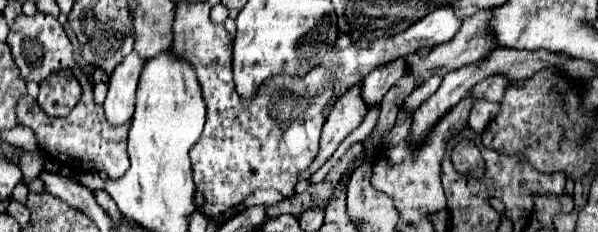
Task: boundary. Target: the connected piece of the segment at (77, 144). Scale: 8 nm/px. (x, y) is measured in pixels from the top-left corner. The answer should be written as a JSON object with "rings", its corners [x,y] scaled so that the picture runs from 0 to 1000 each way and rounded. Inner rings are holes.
{"rings":[[[140,345],[140,388],[130,457],[110,509],[84,509],[74,491],[74,474],[67,474],[57,422],[37,414],[27,457],[27,526],[33,543],[50,552],[60,578],[60,621],[70,655],[84,664],[100,698],[120,707],[127,733],[151,733],[151,741],[174,733],[184,767],[197,767],[217,716],[214,664],[211,664],[211,595],[214,595],[217,534],[187,543],[174,509],[171,457],[157,440],[154,371],[144,345]]]}

